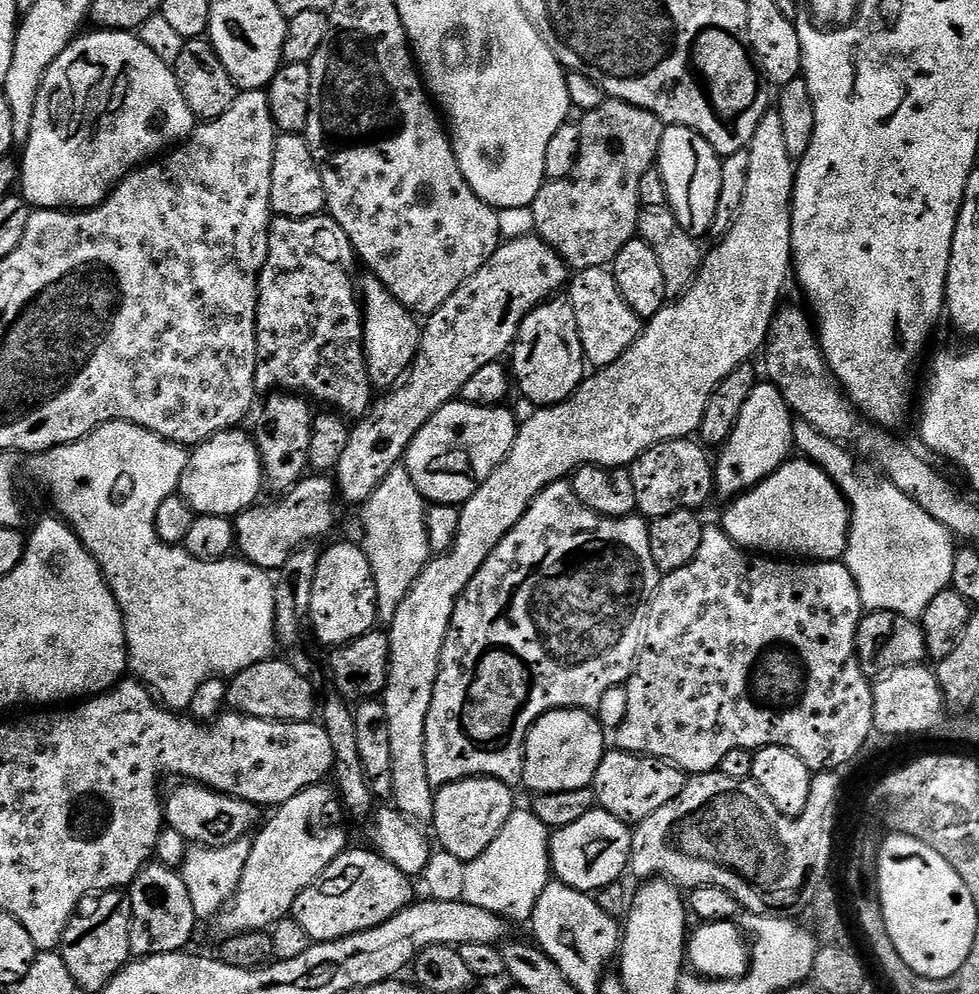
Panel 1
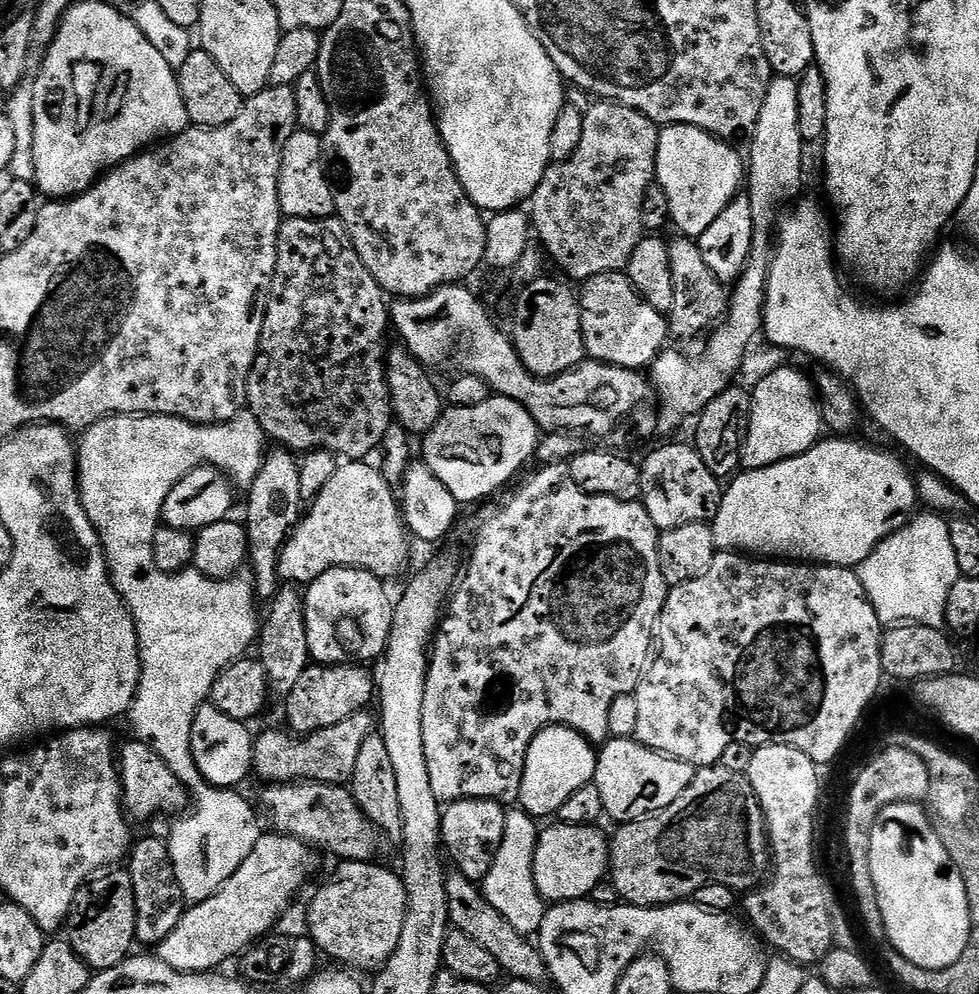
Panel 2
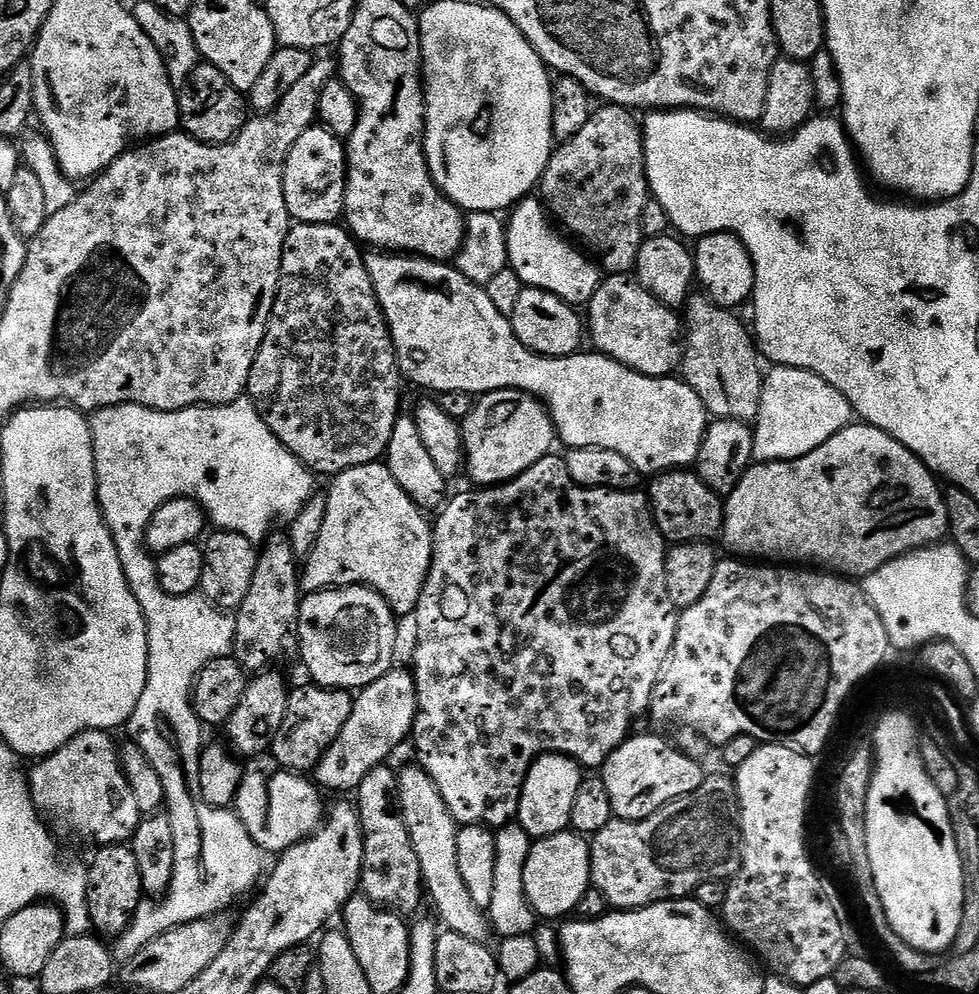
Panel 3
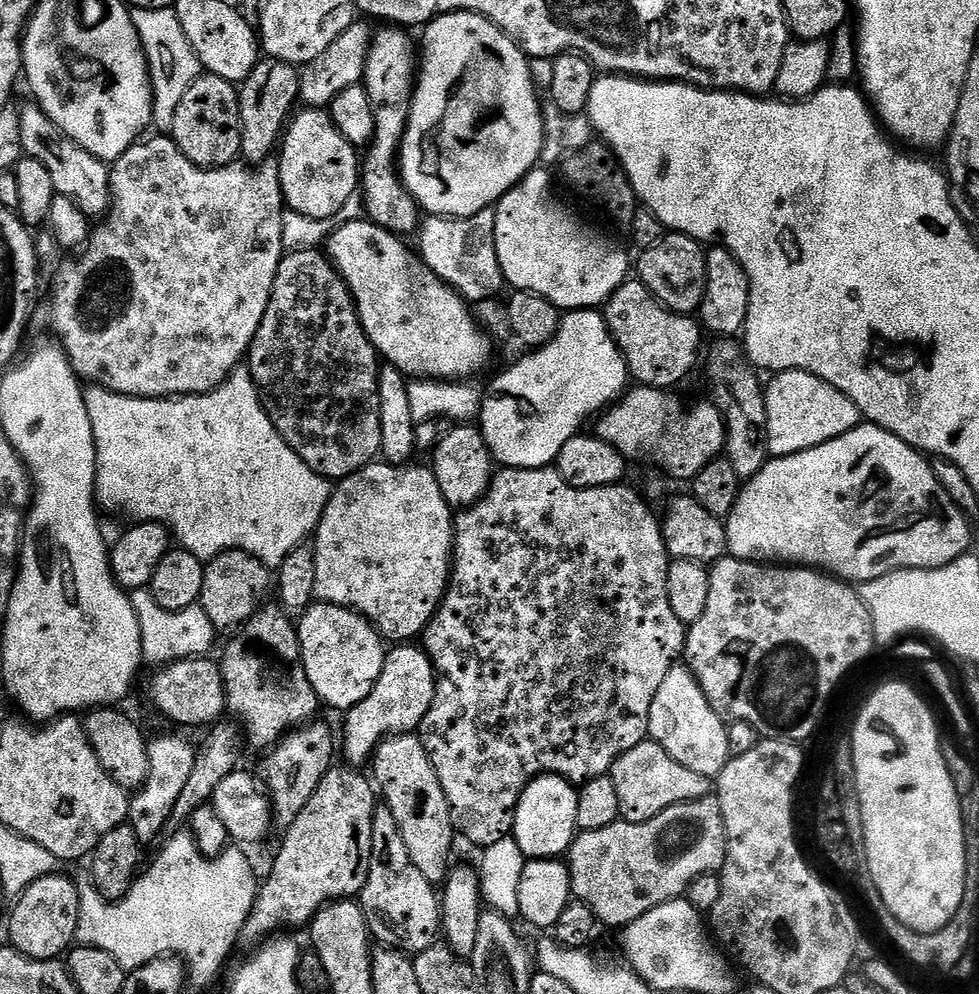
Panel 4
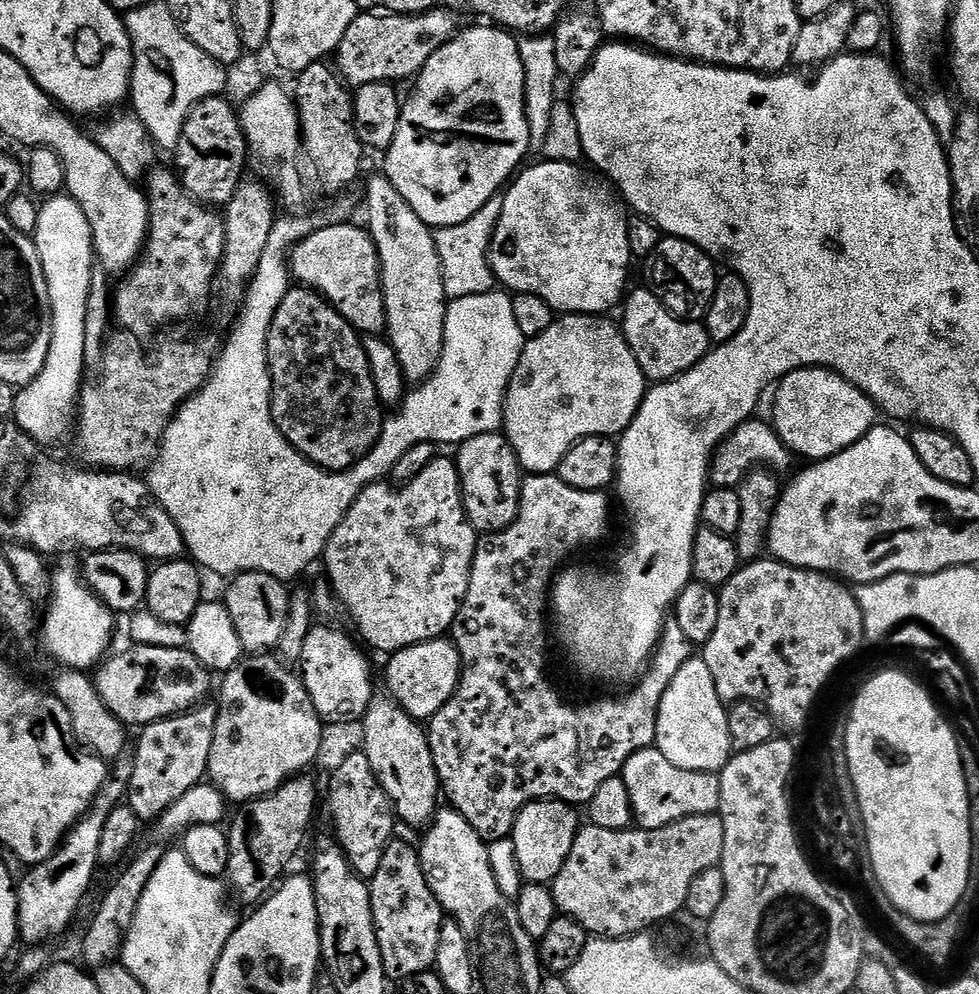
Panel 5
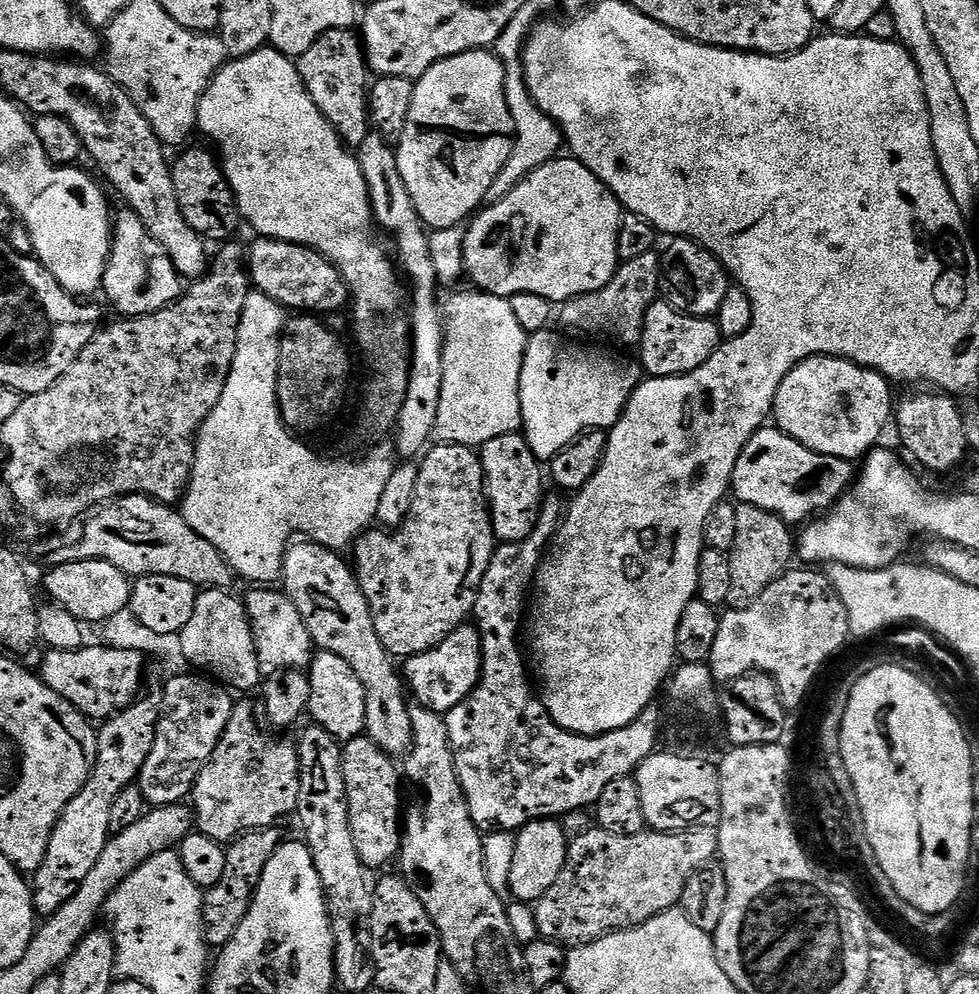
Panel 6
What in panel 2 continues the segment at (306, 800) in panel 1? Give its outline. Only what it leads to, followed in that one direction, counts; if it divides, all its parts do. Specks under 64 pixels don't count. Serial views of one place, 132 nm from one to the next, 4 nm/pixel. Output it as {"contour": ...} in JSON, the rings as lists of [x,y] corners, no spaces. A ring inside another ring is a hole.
{"contour":[[[283,834],[261,835],[246,862],[210,898],[191,905],[170,938],[158,946],[158,958],[179,972],[210,972],[231,956],[239,957],[273,931],[276,919],[300,892],[316,868],[317,853],[309,845]]]}

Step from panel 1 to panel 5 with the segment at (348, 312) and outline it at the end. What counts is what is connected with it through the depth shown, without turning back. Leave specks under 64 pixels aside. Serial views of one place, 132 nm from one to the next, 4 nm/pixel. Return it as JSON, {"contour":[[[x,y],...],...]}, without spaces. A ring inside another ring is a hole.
{"contour":[[[303,286],[289,287],[268,335],[268,373],[272,379],[272,417],[281,434],[312,464],[326,472],[352,468],[378,442],[384,429],[385,409],[378,401],[370,362],[361,333],[352,327],[324,297]]]}

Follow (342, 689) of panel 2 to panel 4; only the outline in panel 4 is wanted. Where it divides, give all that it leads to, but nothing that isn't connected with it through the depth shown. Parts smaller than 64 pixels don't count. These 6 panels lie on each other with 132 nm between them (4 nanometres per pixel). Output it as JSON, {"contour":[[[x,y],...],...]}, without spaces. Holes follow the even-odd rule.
{"contour":[[[309,722],[293,728],[275,748],[267,753],[264,760],[262,784],[272,802],[272,818],[277,829],[286,830],[302,814],[306,802],[318,790],[318,782],[334,767],[332,755],[337,755],[338,740],[324,724]]]}

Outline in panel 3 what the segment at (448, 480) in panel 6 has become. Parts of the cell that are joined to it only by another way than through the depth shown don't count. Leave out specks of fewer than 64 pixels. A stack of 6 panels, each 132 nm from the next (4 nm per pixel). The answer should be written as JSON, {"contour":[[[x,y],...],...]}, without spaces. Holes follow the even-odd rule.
{"contour":[[[384,462],[367,464],[366,466],[354,466],[348,468],[344,472],[335,473],[332,485],[326,489],[328,501],[326,502],[326,518],[322,521],[322,530],[318,534],[318,540],[314,542],[314,548],[310,550],[310,554],[303,561],[300,573],[300,590],[301,593],[309,592],[325,592],[327,588],[373,588],[379,596],[383,596],[384,601],[392,607],[393,613],[397,617],[411,617],[416,610],[416,603],[424,589],[424,582],[428,577],[428,570],[432,565],[432,524],[427,520],[425,509],[420,508],[406,494],[398,482],[394,480],[394,475],[390,472]]]}

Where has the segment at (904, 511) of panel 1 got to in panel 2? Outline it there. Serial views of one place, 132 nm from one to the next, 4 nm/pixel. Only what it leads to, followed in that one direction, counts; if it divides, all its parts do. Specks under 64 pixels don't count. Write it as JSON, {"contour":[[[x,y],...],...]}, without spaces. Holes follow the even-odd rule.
{"contour":[[[939,514],[917,515],[894,535],[886,537],[858,566],[858,575],[866,590],[868,600],[874,606],[881,625],[920,625],[922,627],[945,627],[946,598],[950,598],[950,586],[960,579],[958,558],[954,558],[954,545],[950,542],[949,521]]]}

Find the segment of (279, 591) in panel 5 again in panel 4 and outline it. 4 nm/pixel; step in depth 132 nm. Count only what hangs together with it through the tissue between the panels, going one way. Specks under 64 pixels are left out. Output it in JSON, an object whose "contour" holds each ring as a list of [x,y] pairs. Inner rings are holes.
{"contour":[[[231,550],[218,554],[204,566],[202,578],[202,594],[199,607],[210,618],[210,622],[216,627],[217,633],[235,633],[244,627],[244,623],[254,614],[265,607],[264,600],[270,596],[270,589],[274,584],[274,576],[269,568],[258,558],[254,558],[245,552],[233,552]]]}

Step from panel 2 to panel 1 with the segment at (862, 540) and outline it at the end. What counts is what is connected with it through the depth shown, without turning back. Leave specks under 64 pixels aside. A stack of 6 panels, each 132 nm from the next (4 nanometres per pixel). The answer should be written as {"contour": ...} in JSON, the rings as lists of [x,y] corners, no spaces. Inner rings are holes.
{"contour":[[[789,459],[761,484],[755,484],[729,504],[732,505],[724,512],[723,530],[735,544],[753,553],[823,562],[839,561],[848,548],[848,501],[834,481],[811,460]]]}

